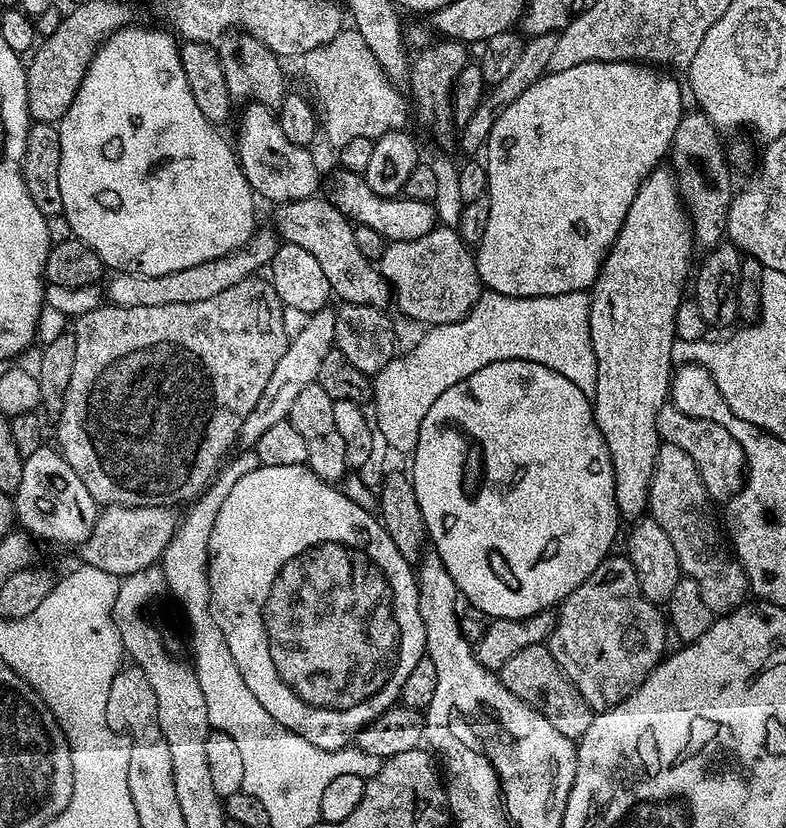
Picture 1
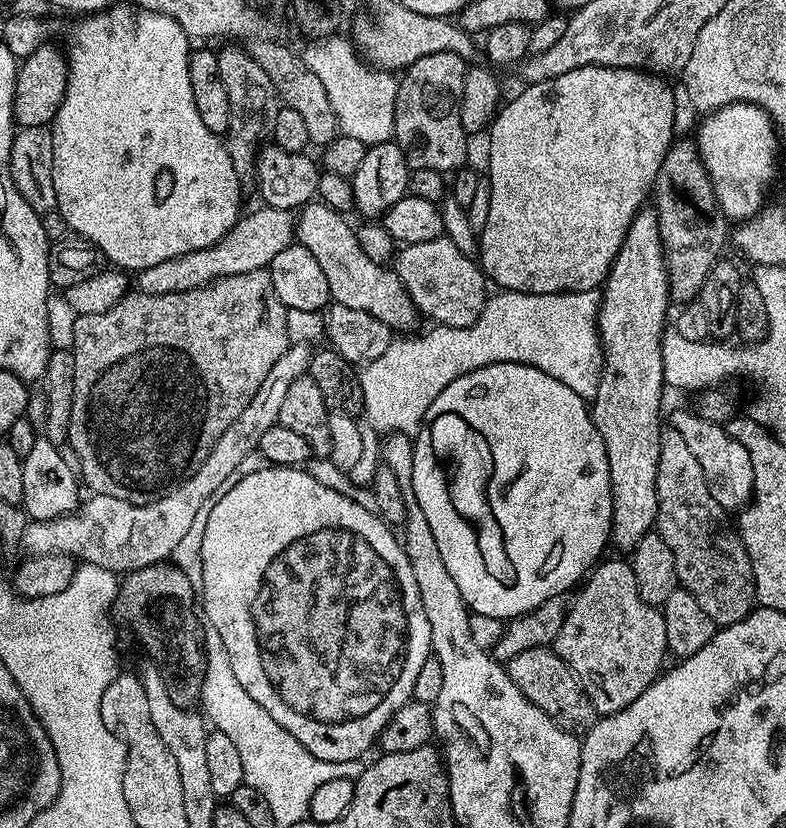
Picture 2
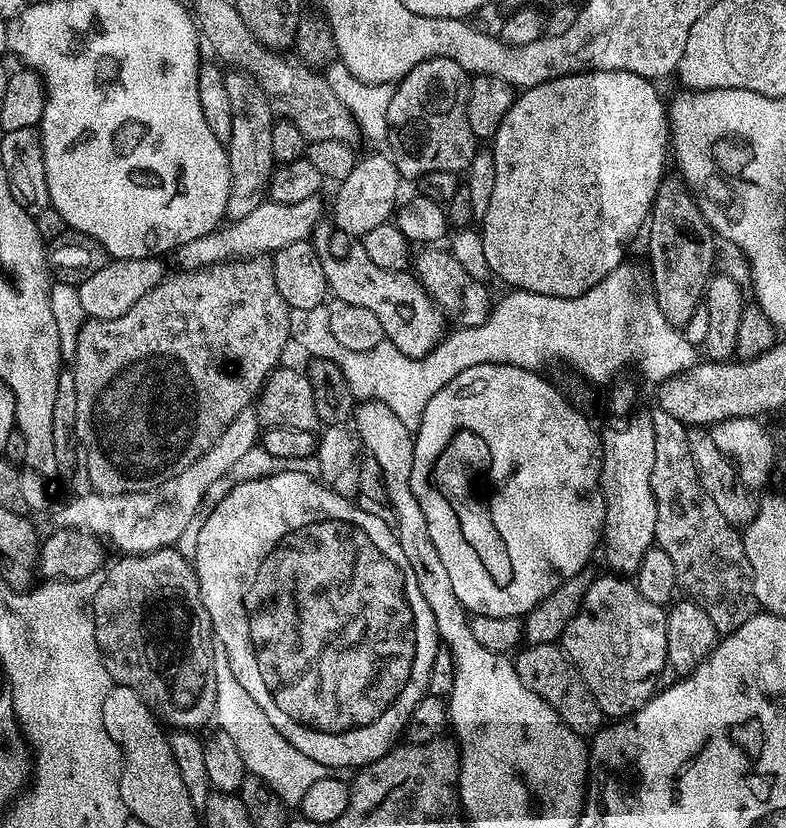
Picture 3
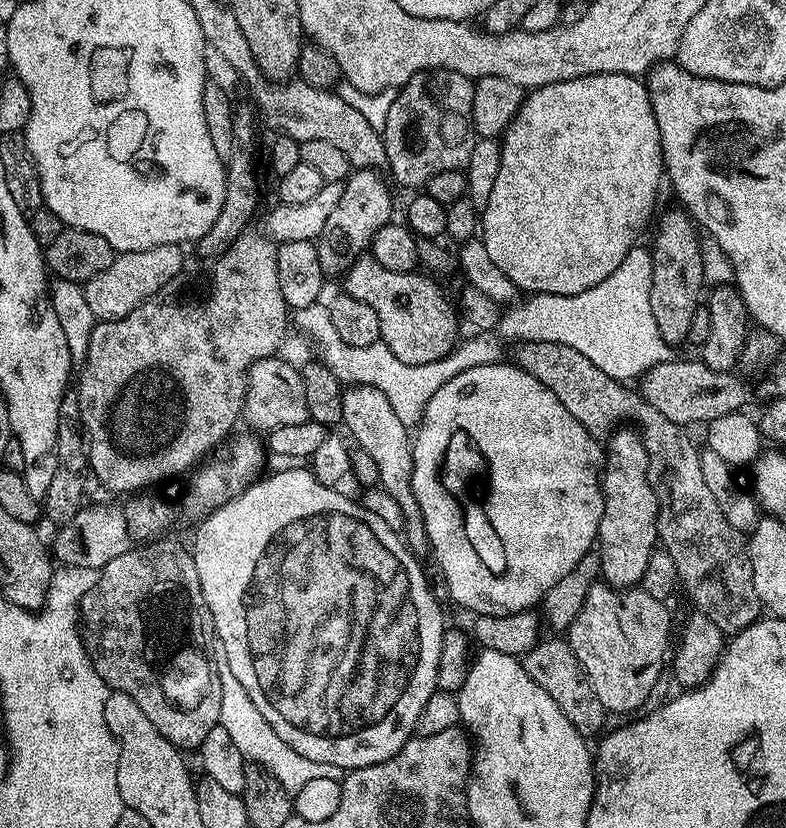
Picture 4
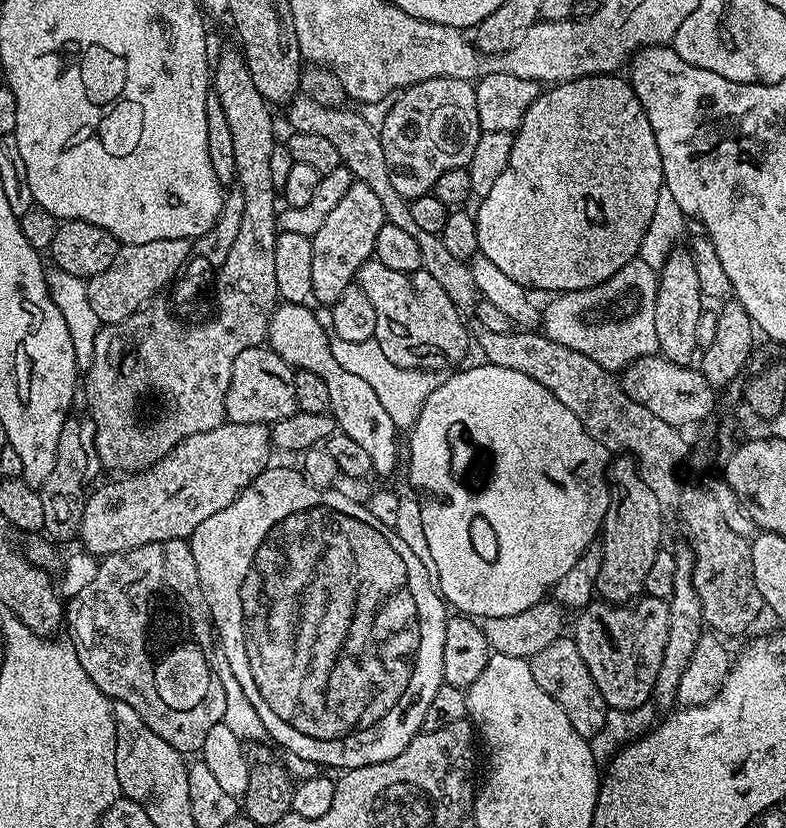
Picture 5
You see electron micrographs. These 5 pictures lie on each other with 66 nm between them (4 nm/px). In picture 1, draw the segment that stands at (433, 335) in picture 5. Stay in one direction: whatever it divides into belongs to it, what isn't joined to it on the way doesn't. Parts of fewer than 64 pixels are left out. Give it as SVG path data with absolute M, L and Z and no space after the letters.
M319 195L305 200L295 200L281 204L275 209L275 231L285 244L302 246L310 250L315 260L321 264L326 278L330 278L332 295L337 301L346 304L365 304L375 308L387 309L390 304L390 289L380 269L371 260L367 260L354 243L353 225L326 198Z

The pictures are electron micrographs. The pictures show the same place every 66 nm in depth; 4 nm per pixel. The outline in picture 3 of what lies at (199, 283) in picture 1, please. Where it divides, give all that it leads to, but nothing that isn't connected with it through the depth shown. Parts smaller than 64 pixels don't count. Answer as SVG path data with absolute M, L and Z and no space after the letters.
M319 195L306 198L303 202L274 202L266 199L255 207L246 218L238 218L227 226L216 231L194 238L194 242L186 242L175 249L177 269L185 272L197 272L200 268L209 268L212 264L223 264L227 260L246 260L264 258L282 250L282 246L291 246L293 242L302 242L311 237L313 229L321 221L326 204L320 201Z

